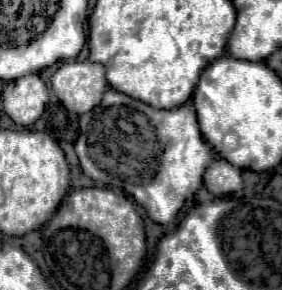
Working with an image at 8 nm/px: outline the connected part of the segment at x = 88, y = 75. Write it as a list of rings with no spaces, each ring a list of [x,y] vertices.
[[[93,61],[63,63],[51,77],[51,85],[65,109],[83,115],[97,107],[107,91],[105,67]]]

